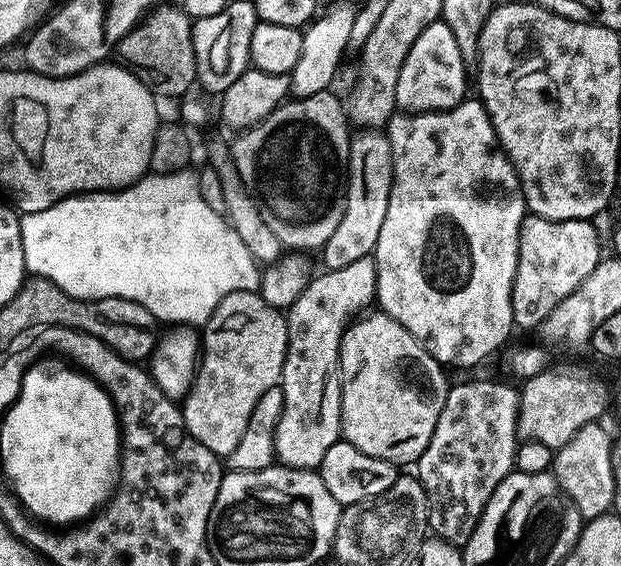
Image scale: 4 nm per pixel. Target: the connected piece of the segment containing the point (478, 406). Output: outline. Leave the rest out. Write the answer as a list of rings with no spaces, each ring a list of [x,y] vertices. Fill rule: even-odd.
[[[473,380],[461,384],[454,383],[450,387],[435,432],[432,433],[423,456],[415,463],[415,476],[423,484],[429,506],[430,531],[442,541],[459,548],[464,547],[471,532],[474,531],[475,524],[481,518],[487,500],[494,494],[498,484],[512,473],[519,445],[517,433],[519,406],[520,391],[515,386],[513,388],[503,382]]]

